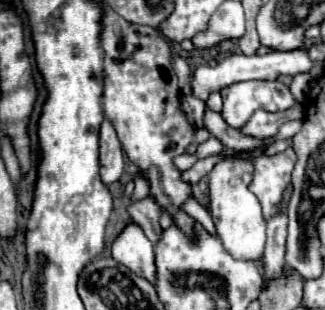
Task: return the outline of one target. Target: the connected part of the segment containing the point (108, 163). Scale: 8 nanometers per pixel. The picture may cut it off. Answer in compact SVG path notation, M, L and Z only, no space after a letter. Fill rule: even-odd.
M108 118L100 126L100 176L104 184L112 184L120 178L124 170L124 152L120 140L116 138L116 130L112 130L112 122Z

